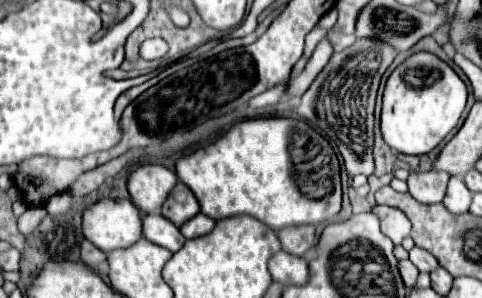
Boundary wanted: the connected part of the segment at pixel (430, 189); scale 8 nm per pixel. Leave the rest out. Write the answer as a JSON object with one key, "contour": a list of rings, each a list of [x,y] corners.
{"contour":[[[431,170],[431,172],[411,172],[407,178],[409,184],[409,194],[423,202],[423,204],[435,204],[441,202],[447,190],[449,174]]]}

